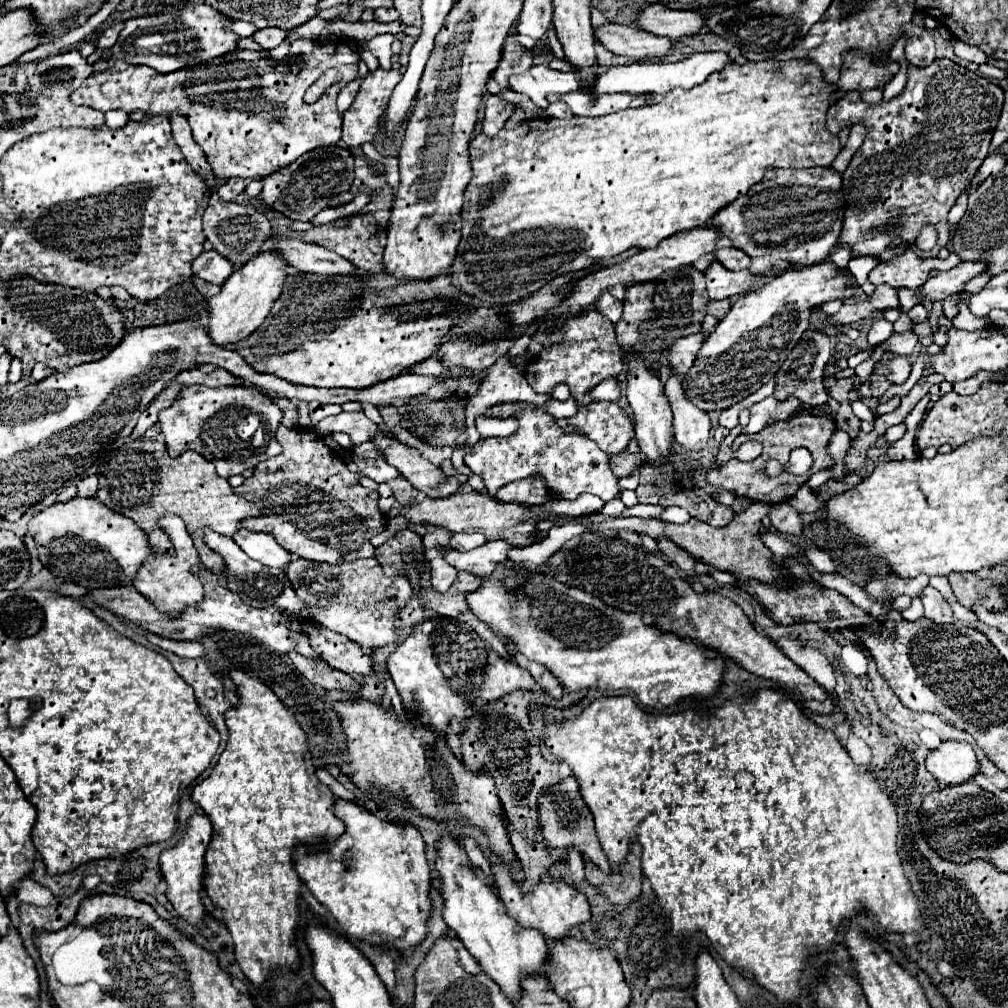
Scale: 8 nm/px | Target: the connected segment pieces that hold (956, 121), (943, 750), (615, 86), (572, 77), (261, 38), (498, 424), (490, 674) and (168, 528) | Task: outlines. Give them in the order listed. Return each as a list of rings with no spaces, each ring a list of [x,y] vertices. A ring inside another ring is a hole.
[[[936,59],[932,65],[920,69],[912,67],[908,71],[908,83],[904,91],[888,103],[870,105],[860,99],[858,91],[846,93],[836,105],[828,109],[828,129],[830,133],[840,133],[844,127],[862,123],[868,127],[866,143],[856,151],[848,169],[842,173],[844,179],[844,195],[848,201],[844,215],[844,229],[840,239],[848,243],[854,255],[874,255],[880,261],[890,261],[896,255],[902,255],[906,247],[890,247],[896,237],[902,239],[904,245],[916,249],[918,233],[924,225],[934,225],[938,233],[938,243],[930,251],[916,251],[918,257],[936,257],[942,247],[946,247],[950,237],[950,227],[946,221],[948,211],[956,203],[958,195],[966,187],[966,183],[974,177],[978,167],[988,155],[990,139],[1000,117],[1004,103],[1004,91],[988,81],[982,75],[976,75],[950,59]],[[900,217],[900,225],[892,229],[884,229],[888,219]]]
[[[944,741],[938,749],[926,755],[926,769],[942,785],[958,785],[978,773],[978,759],[970,743]]]
[[[694,53],[688,59],[680,63],[634,63],[628,67],[612,67],[606,73],[600,73],[596,77],[594,87],[590,89],[592,95],[602,95],[602,93],[632,93],[632,95],[642,95],[642,93],[654,93],[654,95],[664,95],[676,87],[682,89],[692,89],[692,85],[698,85],[706,81],[708,75],[714,71],[724,69],[724,65],[732,63],[726,53]]]
[[[534,65],[518,75],[510,77],[508,89],[526,95],[536,107],[548,107],[550,93],[568,93],[568,91],[584,91],[578,85],[576,73],[560,73],[550,69],[548,65]]]
[[[260,29],[254,39],[264,47],[264,49],[274,49],[278,47],[284,39],[286,39],[286,31],[284,29]]]
[[[478,417],[476,427],[484,437],[508,437],[516,431],[516,419],[496,419],[496,417]]]
[[[492,649],[488,651],[488,659],[484,665],[484,681],[480,685],[480,703],[482,705],[486,705],[486,701],[496,701],[504,693],[510,693],[514,689],[522,689],[522,687],[532,689],[534,685],[536,685],[536,681],[524,667],[520,667],[512,661],[506,661]]]
[[[166,513],[158,519],[158,527],[170,537],[174,553],[160,553],[154,551],[138,569],[138,573],[132,579],[132,585],[144,595],[148,597],[160,611],[170,613],[170,615],[178,615],[180,611],[184,611],[188,605],[196,605],[202,601],[204,597],[204,589],[200,585],[200,579],[196,575],[190,573],[190,567],[200,563],[200,559],[196,557],[196,547],[192,545],[192,537],[188,537],[186,525],[178,515]]]

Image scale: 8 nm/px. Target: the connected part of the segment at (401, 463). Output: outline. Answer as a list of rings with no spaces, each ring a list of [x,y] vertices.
[[[378,431],[372,437],[372,443],[382,453],[382,457],[402,473],[410,485],[428,497],[448,497],[458,491],[460,483],[456,477],[446,477],[436,465],[432,465],[428,459],[424,459],[414,447],[400,443],[394,437],[388,437],[386,433]]]

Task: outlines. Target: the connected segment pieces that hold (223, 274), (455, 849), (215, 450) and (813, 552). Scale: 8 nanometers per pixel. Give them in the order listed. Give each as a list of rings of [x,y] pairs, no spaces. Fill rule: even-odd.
[[[206,251],[194,261],[194,269],[196,277],[214,285],[222,285],[226,277],[230,277],[232,271],[236,271],[236,265],[216,251]]]
[[[442,833],[436,841],[436,869],[440,873],[440,895],[444,899],[444,909],[442,909],[442,917],[446,921],[446,925],[456,931],[458,939],[464,943],[464,947],[472,953],[472,957],[478,959],[478,963],[482,965],[484,973],[488,973],[498,985],[500,989],[506,993],[506,997],[514,1003],[520,1001],[520,977],[528,975],[528,973],[538,973],[544,975],[542,967],[546,965],[546,957],[548,957],[548,945],[546,939],[542,937],[540,931],[536,929],[524,929],[518,925],[518,921],[514,921],[508,915],[506,905],[500,901],[496,887],[492,887],[494,883],[484,875],[484,871],[480,867],[474,867],[462,847],[462,843],[454,837],[450,837],[450,833]]]
[[[184,387],[176,401],[160,411],[160,429],[166,437],[168,453],[178,457],[184,451],[198,451],[204,459],[216,465],[220,477],[232,477],[246,469],[254,469],[270,455],[280,455],[282,447],[276,441],[282,411],[256,387]]]
[[[808,545],[808,547],[806,547],[806,557],[810,559],[810,563],[812,563],[820,573],[832,573],[832,571],[834,571],[832,559],[830,559],[830,555],[828,555],[824,549],[820,549],[820,547],[816,547],[816,545]]]

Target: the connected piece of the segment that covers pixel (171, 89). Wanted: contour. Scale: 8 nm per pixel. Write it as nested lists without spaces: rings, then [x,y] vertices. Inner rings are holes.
[[[298,39],[292,43],[286,63],[278,67],[272,67],[270,59],[262,53],[246,49],[238,49],[226,65],[208,63],[168,75],[160,75],[150,67],[118,61],[112,69],[88,77],[88,81],[70,95],[70,101],[102,113],[110,109],[124,109],[126,113],[142,109],[146,115],[178,111],[188,119],[192,135],[204,149],[216,177],[262,179],[316,147],[328,147],[340,141],[342,117],[336,107],[336,97],[340,89],[356,77],[358,59],[348,43]],[[328,69],[338,69],[342,81],[332,85],[316,103],[306,103],[306,89]],[[274,83],[276,97],[272,97]]]

